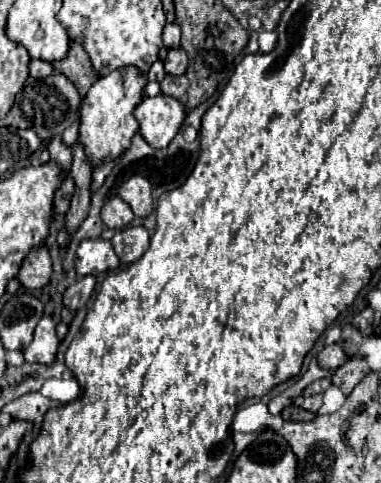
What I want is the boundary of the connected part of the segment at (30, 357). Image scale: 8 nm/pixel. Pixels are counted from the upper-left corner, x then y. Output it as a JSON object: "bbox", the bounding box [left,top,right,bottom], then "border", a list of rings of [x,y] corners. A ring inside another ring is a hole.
{"bbox":[23,316,59,366],"border":[[[43,316],[35,328],[33,342],[23,350],[23,354],[27,362],[39,362],[49,366],[55,360],[57,346],[59,346],[59,338],[55,334],[55,322],[51,316]]]}

